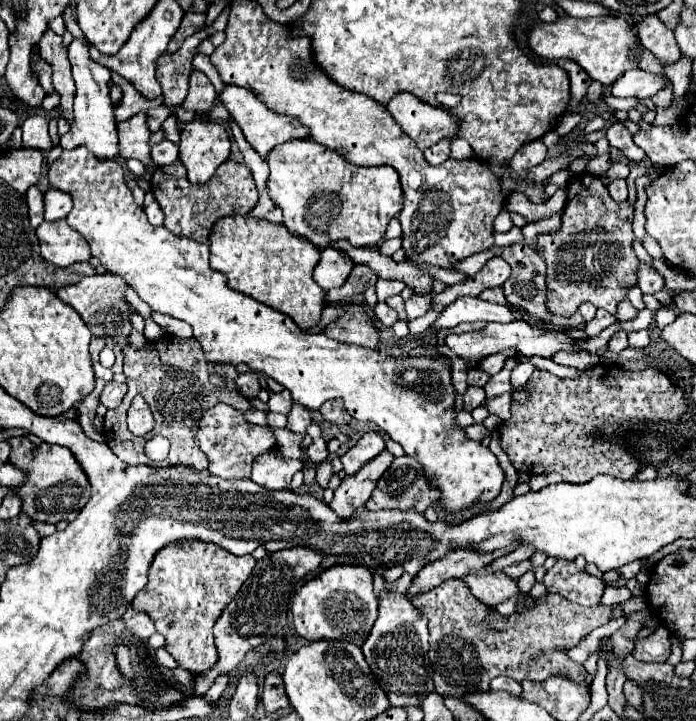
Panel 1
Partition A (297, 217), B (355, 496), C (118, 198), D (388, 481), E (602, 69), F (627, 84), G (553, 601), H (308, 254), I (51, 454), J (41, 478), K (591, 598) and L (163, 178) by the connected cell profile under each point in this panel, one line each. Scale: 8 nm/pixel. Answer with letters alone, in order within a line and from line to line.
A
B
C
D
E
F
G
H
I J
K
L

